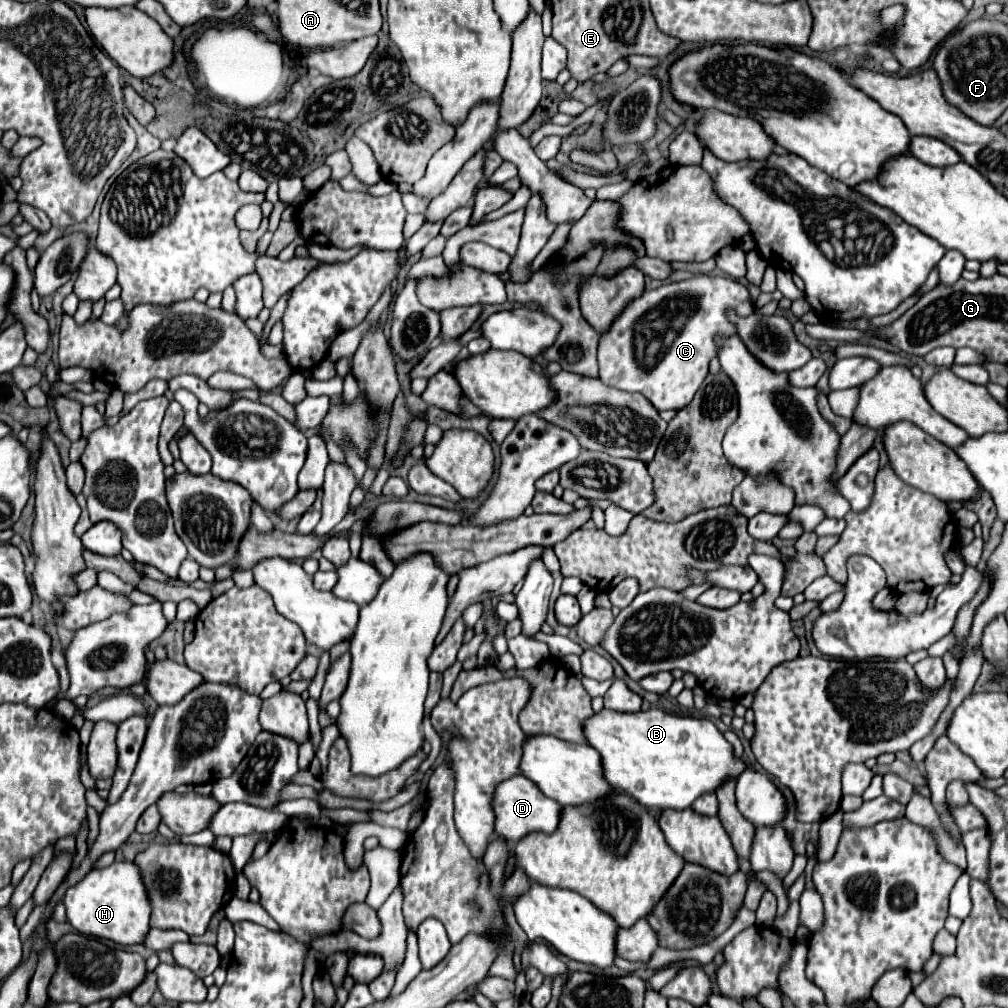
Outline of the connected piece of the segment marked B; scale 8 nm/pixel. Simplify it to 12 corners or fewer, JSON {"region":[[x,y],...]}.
{"region":[[706,718],[586,720],[606,780],[686,810],[746,762]]}

